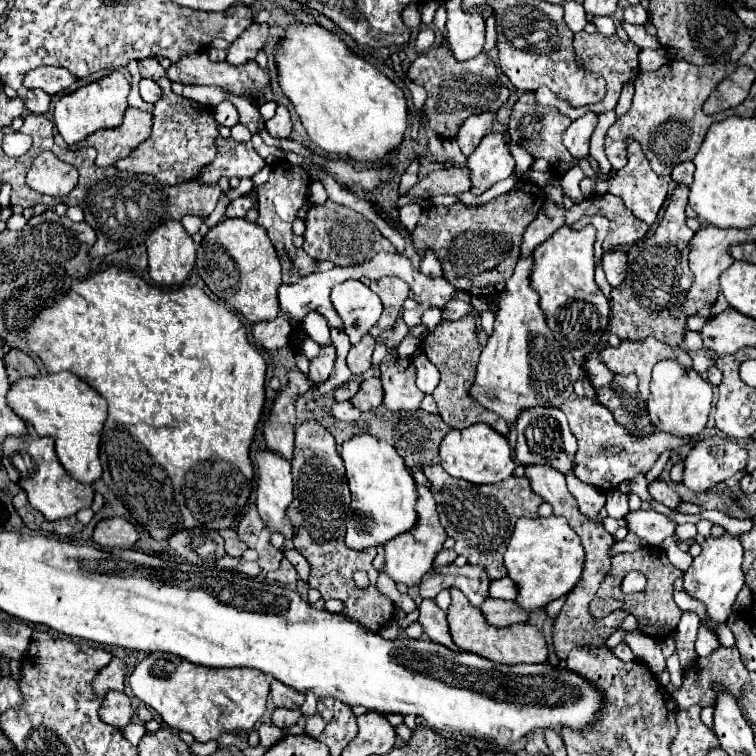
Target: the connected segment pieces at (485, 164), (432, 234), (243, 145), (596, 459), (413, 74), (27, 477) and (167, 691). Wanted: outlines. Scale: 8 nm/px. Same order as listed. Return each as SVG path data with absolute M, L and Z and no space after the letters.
M490 132L468 156L468 168L472 172L472 194L478 196L496 182L514 174L514 158L504 140L506 138L502 134Z
M518 188L476 208L468 208L460 202L452 206L430 206L422 210L422 216L412 232L416 242L414 246L418 252L432 248L440 256L444 278L456 290L474 296L496 298L504 290L518 262L522 234L536 218L542 204L544 194L528 194Z
M216 138L218 154L214 162L204 166L192 180L200 184L218 184L220 178L252 178L264 168L264 158L260 158L250 142L236 142L232 138Z
M572 394L560 406L560 410L566 414L570 430L578 438L578 454L576 456L582 458L580 470L584 472L586 482L600 488L602 492L614 490L624 480L632 480L636 472L648 472L656 464L658 456L664 450L668 450L668 448L678 450L682 444L688 442L688 440L682 440L682 438L676 438L676 436L670 436L664 432L636 438L636 434L624 430L624 426L620 426L614 420L614 414L610 410L606 410L606 406L594 404L588 398L578 398L576 394Z
M446 46L428 50L424 56L420 56L410 66L408 78L414 84L420 84L428 90L426 98L428 124L442 138L454 138L468 116L498 110L510 96L508 88L498 80L496 64L486 54L480 54L466 62L456 62L456 58L450 54Z
M28 426L28 436L8 438L2 448L2 462L8 470L12 482L26 490L30 504L44 514L46 520L58 520L74 516L82 508L90 508L94 498L94 488L90 484L76 482L56 458L52 438L40 438L32 426Z
M168 652L148 654L130 676L132 692L154 708L162 720L182 732L190 732L198 742L220 738L224 732L248 732L266 712L268 676L260 670L192 666L184 658Z

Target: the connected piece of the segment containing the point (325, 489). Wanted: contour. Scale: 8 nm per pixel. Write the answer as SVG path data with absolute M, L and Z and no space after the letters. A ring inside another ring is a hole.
M306 420L300 428L296 428L296 448L292 460L292 474L294 474L294 502L288 508L288 516L296 526L294 546L296 550L310 562L310 588L316 588L324 600L340 598L346 604L344 616L364 624L368 630L378 632L390 618L392 618L392 602L382 596L374 580L378 578L372 560L376 550L356 552L344 544L346 532L346 514L350 506L350 488L346 482L346 470L342 458L336 448L334 436L320 426L316 420ZM364 570L370 578L370 586L360 590L354 584L354 572Z

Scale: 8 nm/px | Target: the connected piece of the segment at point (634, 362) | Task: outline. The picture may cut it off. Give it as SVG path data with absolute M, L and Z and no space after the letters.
M648 338L644 342L620 342L620 346L606 346L600 350L600 360L614 374L636 374L638 390L642 400L648 400L648 384L650 372L660 360L676 360L682 366L692 366L692 358L682 348L672 348L656 338Z

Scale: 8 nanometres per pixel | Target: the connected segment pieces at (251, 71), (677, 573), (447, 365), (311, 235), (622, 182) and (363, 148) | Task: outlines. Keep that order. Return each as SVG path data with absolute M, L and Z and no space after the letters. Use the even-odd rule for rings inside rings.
M206 52L190 54L180 58L178 64L172 64L168 70L168 78L172 82L182 82L182 84L206 84L206 86L218 86L234 96L246 98L252 104L260 104L260 100L274 100L274 92L270 86L270 74L266 68L260 68L254 60L246 62L244 66L232 66L228 62L212 62Z
M642 546L640 550L630 552L630 554L620 552L616 556L612 556L612 566L610 566L600 590L598 590L598 598L592 602L594 612L590 612L590 614L596 620L600 620L618 608L626 608L630 614L634 614L638 618L638 630L642 630L644 634L648 634L652 638L658 638L658 640L662 638L664 640L678 626L680 616L682 616L682 610L674 602L674 580L682 578L682 576L684 576L684 572L670 564L670 560L668 560L668 556L666 556L666 552L662 548ZM630 570L644 572L646 578L648 578L648 586L640 594L628 594L626 596L626 594L620 592L620 582ZM606 602L608 602L608 606L604 606Z
M460 318L460 320L442 320L434 330L428 332L428 336L422 340L422 350L428 356L428 360L440 370L442 378L440 384L436 386L432 396L438 404L440 416L442 420L450 426L450 428L466 428L472 426L476 422L484 422L488 426L492 426L494 430L500 430L500 434L508 434L508 424L494 412L486 410L484 406L476 404L474 400L470 400L468 396L468 388L474 382L474 374L476 374L476 364L478 364L478 356L482 352L482 344L478 342L478 334L476 334L476 322L472 318Z
M326 200L322 206L312 206L308 210L306 218L306 232L304 232L304 252L310 254L316 260L330 260L338 266L356 266L368 262L368 258L374 258L378 252L390 252L396 254L396 248L390 240L382 236L382 232L370 222L364 214L336 204L332 200Z
M628 140L628 164L622 170L618 170L616 178L610 180L608 192L622 198L624 204L632 210L632 214L636 218L644 220L646 224L652 224L656 220L656 216L658 216L658 210L662 208L662 204L664 204L666 196L668 196L668 182L654 174L654 170L650 168L648 158L644 156L640 144L636 140Z
M294 24L286 30L284 40L276 50L276 66L278 66L278 82L284 94L294 104L310 140L324 152L348 156L358 162L378 162L386 160L392 152L396 152L404 140L406 122L408 122L408 106L400 86L396 86L390 78L378 72L372 64L354 56L348 46L332 32L322 26L310 24Z

